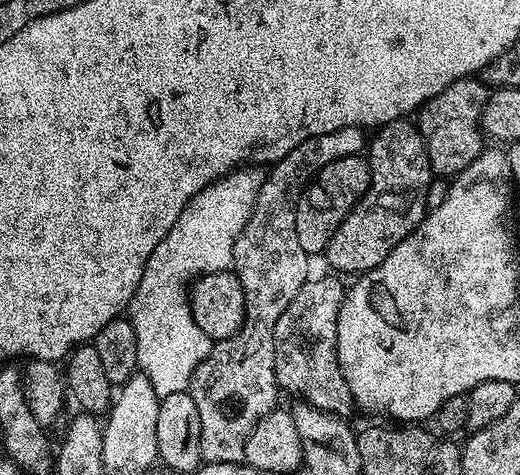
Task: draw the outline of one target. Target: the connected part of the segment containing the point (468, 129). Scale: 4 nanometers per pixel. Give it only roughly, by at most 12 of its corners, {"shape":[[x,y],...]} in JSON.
{"shape":[[457,78],[415,125],[434,175],[456,176],[483,149],[490,87]]}

